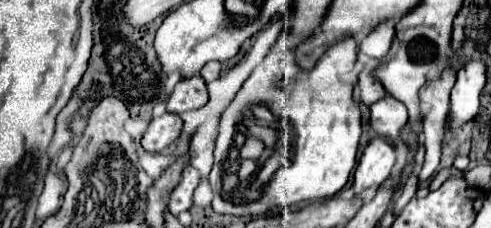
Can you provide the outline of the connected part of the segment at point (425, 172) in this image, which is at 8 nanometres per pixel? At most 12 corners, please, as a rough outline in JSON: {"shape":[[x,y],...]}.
{"shape":[[446,68],[422,90],[424,166],[418,184],[440,164],[444,118],[456,72]]}

